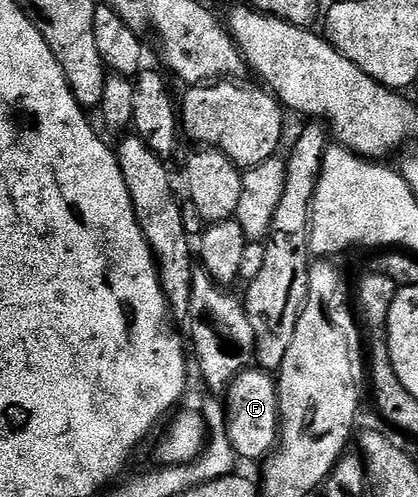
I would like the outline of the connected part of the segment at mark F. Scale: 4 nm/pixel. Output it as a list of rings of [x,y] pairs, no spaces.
[[[259,366],[245,368],[244,372],[228,387],[226,419],[233,453],[241,461],[267,460],[280,443],[280,389],[277,377],[271,372],[265,372]]]

